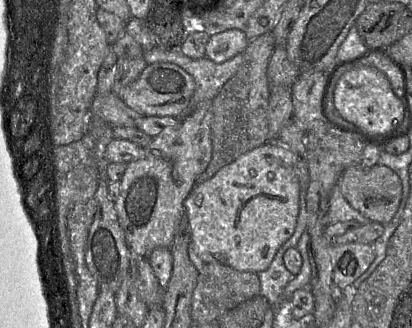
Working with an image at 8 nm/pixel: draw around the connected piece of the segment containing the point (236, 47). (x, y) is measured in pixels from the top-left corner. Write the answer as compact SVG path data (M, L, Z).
M229 29L211 35L205 47L205 56L215 63L223 63L239 53L243 53L249 41L244 32Z

